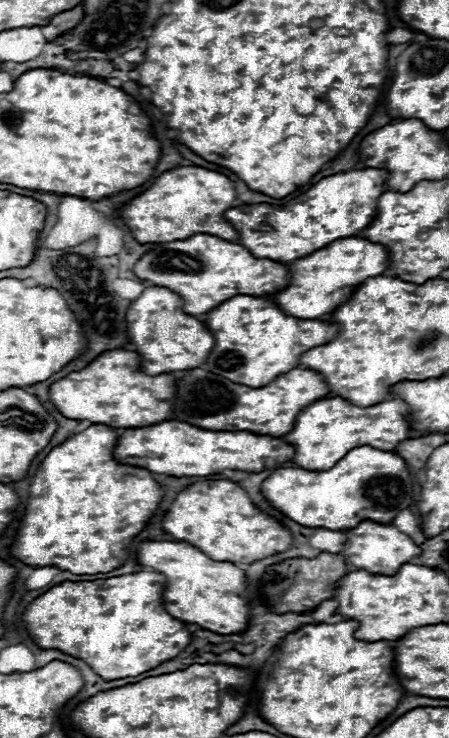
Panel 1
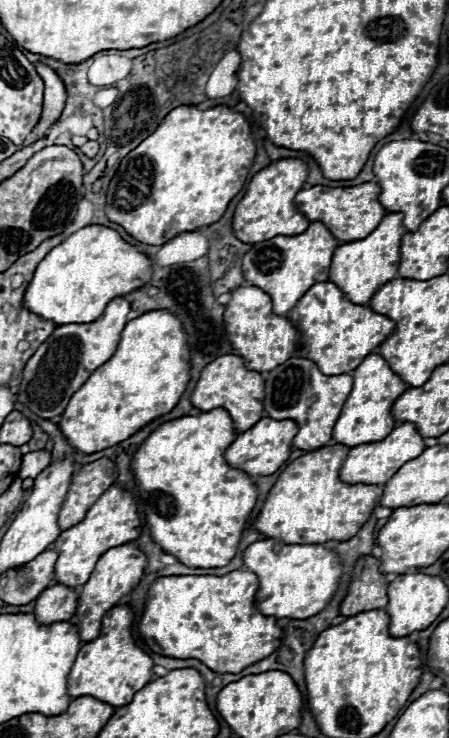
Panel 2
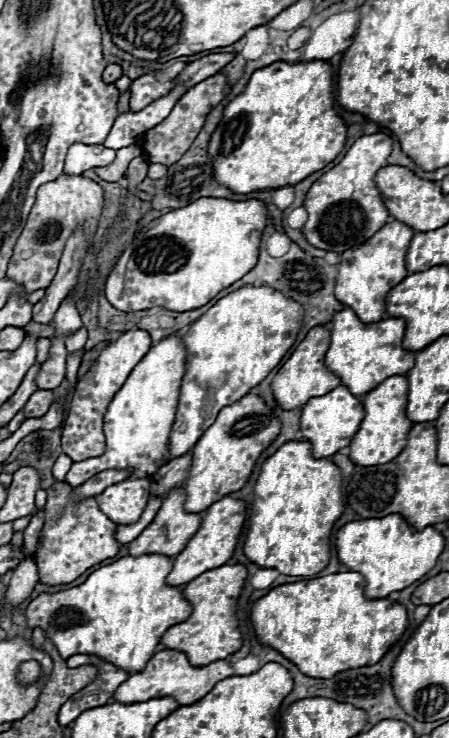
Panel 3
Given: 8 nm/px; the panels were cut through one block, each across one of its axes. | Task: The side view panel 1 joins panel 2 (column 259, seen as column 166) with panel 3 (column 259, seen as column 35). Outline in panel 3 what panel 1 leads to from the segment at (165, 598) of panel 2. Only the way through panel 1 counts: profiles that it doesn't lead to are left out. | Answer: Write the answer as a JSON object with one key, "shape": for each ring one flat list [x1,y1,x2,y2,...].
{"shape":[[338,572,276,586,252,608,256,636,312,678,332,678,340,670,372,666,402,638,408,628,408,612,388,598,366,598,364,588,366,580,358,572]]}

